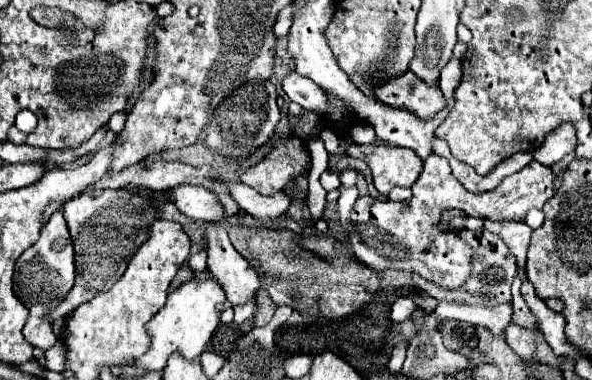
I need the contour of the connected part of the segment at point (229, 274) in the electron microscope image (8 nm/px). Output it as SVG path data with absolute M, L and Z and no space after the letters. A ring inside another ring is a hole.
M206 223L204 231L208 251L208 271L226 291L228 303L240 305L256 297L260 287L258 271L234 249L226 229L220 223Z

